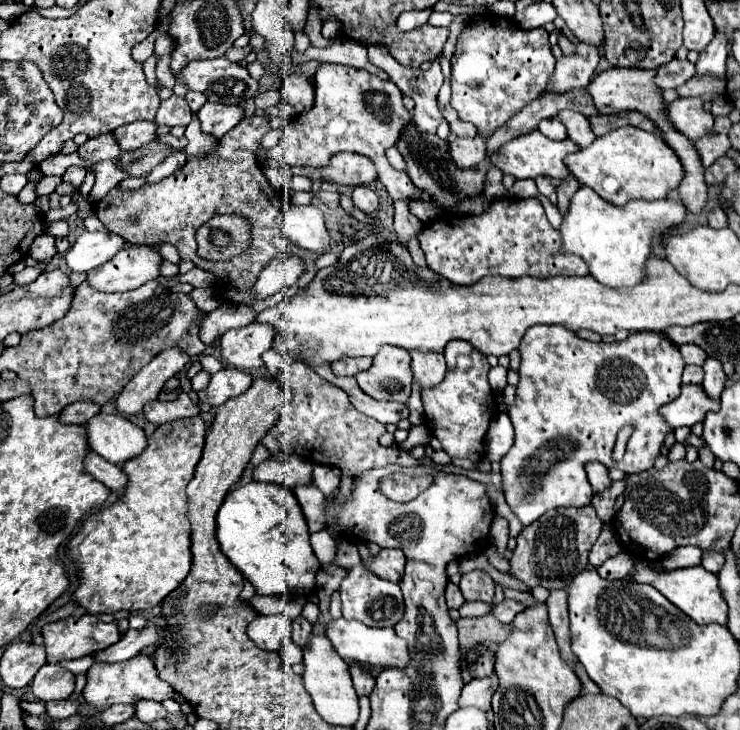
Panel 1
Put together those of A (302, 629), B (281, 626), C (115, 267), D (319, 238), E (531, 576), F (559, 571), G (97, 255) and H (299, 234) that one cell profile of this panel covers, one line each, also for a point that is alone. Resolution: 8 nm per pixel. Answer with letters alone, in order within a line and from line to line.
A
B
C
D H
E F
G

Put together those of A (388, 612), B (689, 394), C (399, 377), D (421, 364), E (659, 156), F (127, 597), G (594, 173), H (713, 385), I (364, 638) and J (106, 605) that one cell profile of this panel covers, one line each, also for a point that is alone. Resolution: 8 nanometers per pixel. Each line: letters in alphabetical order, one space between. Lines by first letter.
A
B
C
D
E G
F J
H
I

